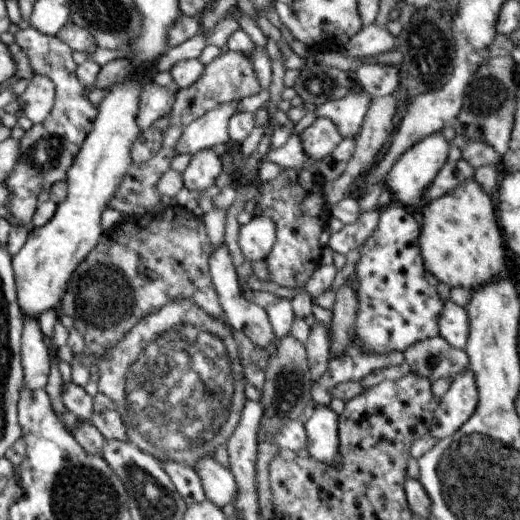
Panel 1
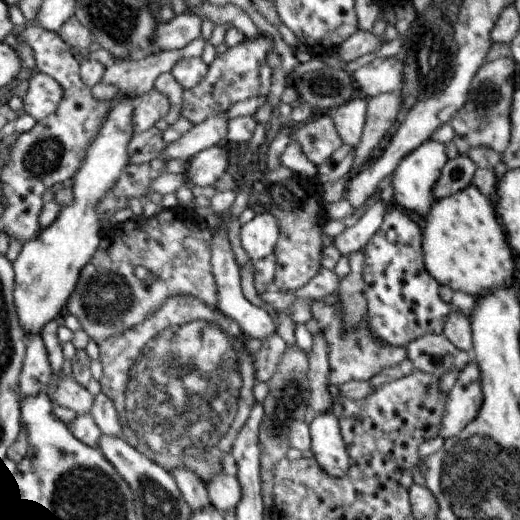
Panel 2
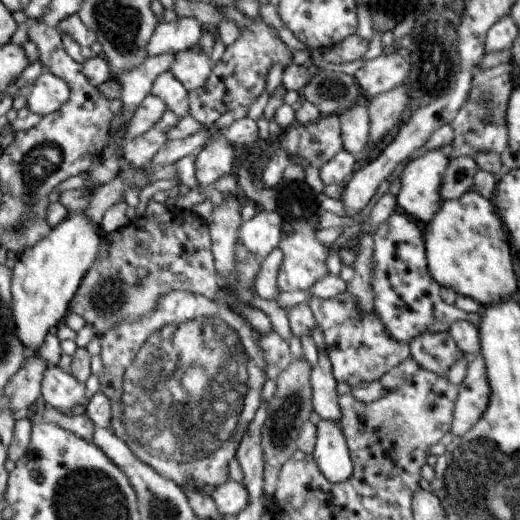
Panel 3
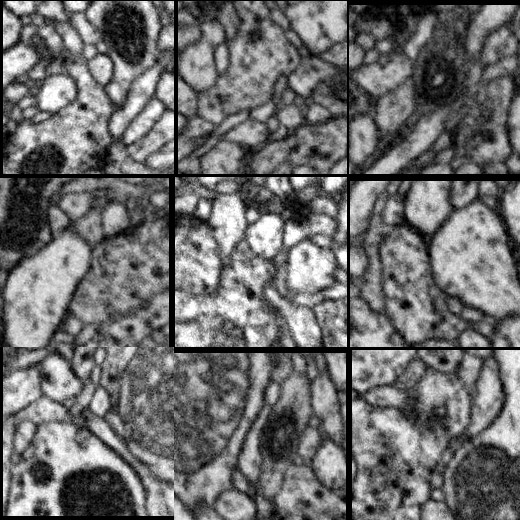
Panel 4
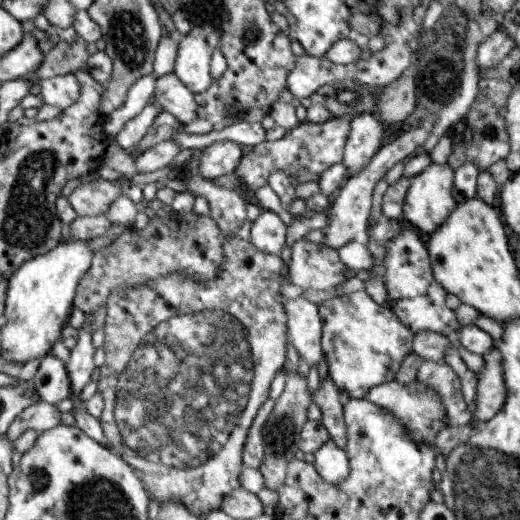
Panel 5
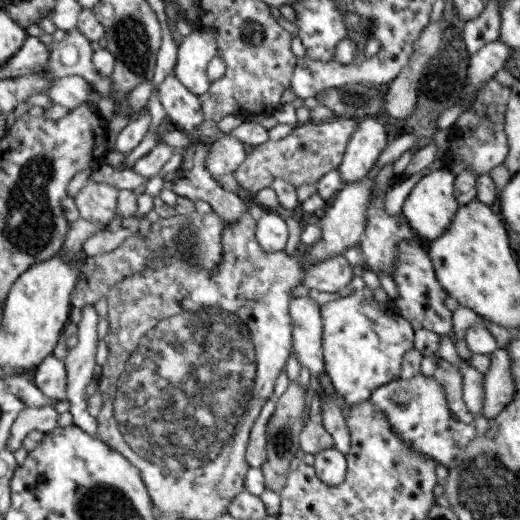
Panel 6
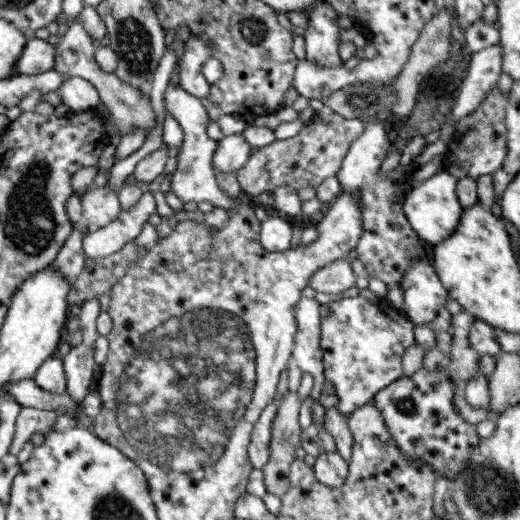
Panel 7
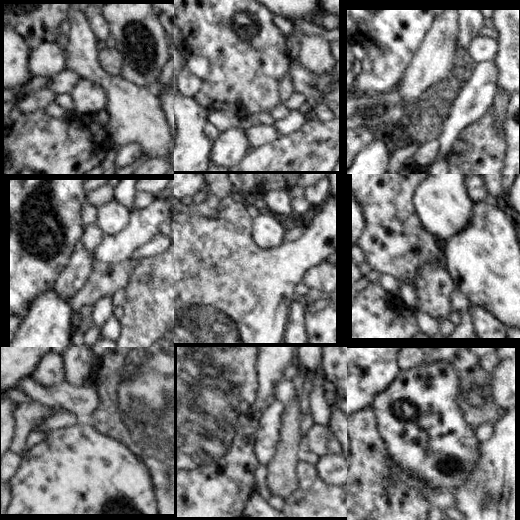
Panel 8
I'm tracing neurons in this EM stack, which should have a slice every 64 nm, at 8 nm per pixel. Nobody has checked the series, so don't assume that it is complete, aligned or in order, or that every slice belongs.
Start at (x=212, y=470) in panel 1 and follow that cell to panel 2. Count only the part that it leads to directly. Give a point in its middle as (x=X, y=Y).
(x=225, y=493)

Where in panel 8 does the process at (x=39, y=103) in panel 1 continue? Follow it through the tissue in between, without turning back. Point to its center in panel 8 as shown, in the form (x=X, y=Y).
(x=89, y=99)

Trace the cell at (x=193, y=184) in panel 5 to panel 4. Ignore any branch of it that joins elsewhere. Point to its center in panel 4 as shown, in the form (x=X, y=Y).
(x=229, y=221)

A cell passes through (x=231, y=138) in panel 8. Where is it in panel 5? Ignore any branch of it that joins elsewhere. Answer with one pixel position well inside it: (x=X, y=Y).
(x=222, y=158)

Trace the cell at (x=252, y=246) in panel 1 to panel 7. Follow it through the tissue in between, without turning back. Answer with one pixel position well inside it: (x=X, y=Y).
(x=275, y=234)

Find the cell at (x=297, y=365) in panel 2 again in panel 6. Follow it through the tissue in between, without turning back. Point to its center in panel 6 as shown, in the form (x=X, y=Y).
(x=283, y=432)

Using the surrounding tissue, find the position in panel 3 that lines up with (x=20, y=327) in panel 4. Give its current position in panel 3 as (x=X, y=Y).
(x=24, y=322)

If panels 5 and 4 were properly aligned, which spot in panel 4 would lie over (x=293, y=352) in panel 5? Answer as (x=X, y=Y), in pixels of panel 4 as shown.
(x=292, y=358)

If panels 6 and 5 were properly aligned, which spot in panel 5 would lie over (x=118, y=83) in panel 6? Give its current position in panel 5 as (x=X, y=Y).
(x=118, y=83)

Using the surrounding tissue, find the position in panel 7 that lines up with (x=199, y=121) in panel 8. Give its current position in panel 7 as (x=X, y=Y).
(x=207, y=124)

